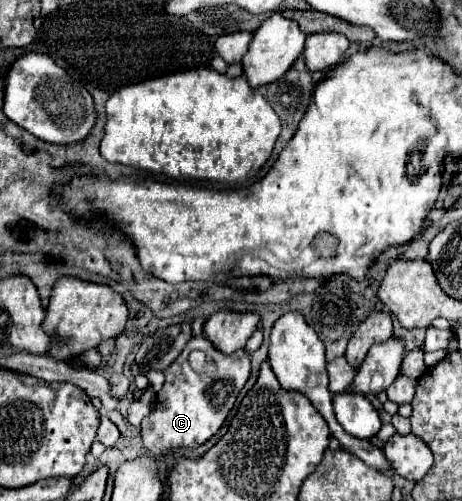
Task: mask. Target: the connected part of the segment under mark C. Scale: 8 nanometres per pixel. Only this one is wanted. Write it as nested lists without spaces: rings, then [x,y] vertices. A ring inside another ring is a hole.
[[[203,335],[191,339],[187,347],[181,351],[181,355],[171,363],[165,371],[165,383],[161,391],[157,393],[157,409],[147,415],[141,423],[141,439],[145,449],[155,455],[163,457],[169,451],[179,451],[179,449],[197,449],[203,443],[207,443],[225,423],[227,415],[231,413],[237,395],[241,393],[243,385],[247,383],[251,375],[251,361],[249,355],[239,349],[233,355],[225,355],[217,351]],[[193,349],[203,351],[213,363],[215,363],[215,375],[209,377],[205,373],[195,373],[187,361],[189,353]]]

